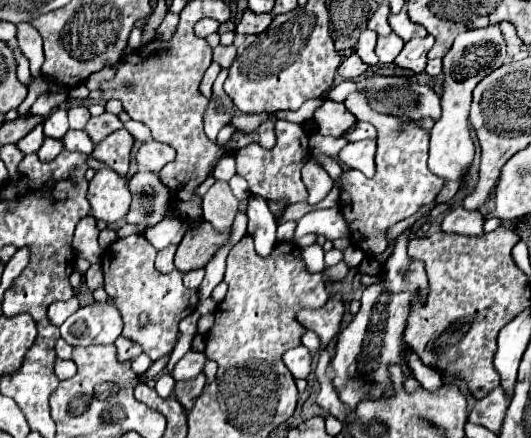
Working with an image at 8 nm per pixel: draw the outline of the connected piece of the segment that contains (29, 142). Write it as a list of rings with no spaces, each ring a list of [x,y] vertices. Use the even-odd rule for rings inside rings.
[[[42,126],[34,128],[30,134],[26,134],[16,146],[22,150],[22,154],[34,154],[44,142],[44,134],[42,134]]]

